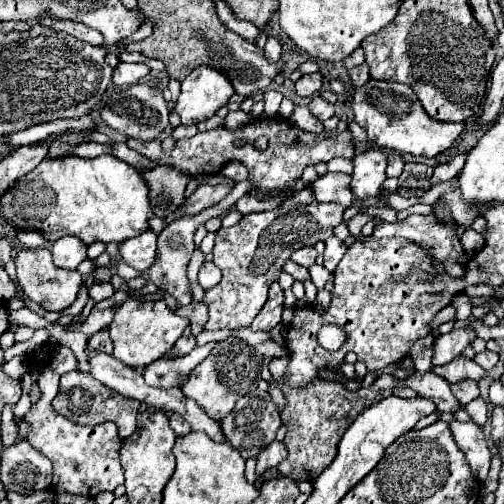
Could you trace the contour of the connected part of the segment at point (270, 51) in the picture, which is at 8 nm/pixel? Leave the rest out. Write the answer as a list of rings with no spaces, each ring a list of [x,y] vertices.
[[[268,35],[268,39],[266,39],[266,47],[264,47],[264,55],[266,55],[266,59],[268,59],[270,63],[280,61],[282,47],[280,47],[280,43],[278,43],[278,39],[276,39],[276,37]]]

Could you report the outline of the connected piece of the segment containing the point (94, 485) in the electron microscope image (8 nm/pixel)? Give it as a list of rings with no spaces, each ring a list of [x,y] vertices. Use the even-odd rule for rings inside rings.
[[[44,369],[38,377],[40,399],[26,413],[26,421],[32,423],[30,435],[26,437],[36,449],[40,449],[54,467],[52,487],[58,493],[74,493],[94,497],[100,491],[114,491],[124,483],[124,469],[120,465],[118,449],[122,439],[118,437],[118,429],[114,423],[102,423],[96,427],[82,427],[72,423],[70,419],[54,413],[50,409],[50,397],[58,393],[58,373],[52,369]]]

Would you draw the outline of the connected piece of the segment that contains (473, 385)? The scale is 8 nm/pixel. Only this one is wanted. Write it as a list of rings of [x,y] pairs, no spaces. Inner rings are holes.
[[[464,379],[462,383],[452,385],[452,393],[458,397],[458,401],[460,401],[462,405],[470,403],[472,399],[476,399],[476,397],[480,395],[480,391],[478,391],[478,383],[476,383],[476,381],[470,381],[470,379]]]

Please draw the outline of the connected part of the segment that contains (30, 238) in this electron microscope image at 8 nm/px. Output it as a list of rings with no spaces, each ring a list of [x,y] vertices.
[[[16,231],[16,239],[22,243],[22,247],[46,247],[48,241],[42,237],[42,231]]]

